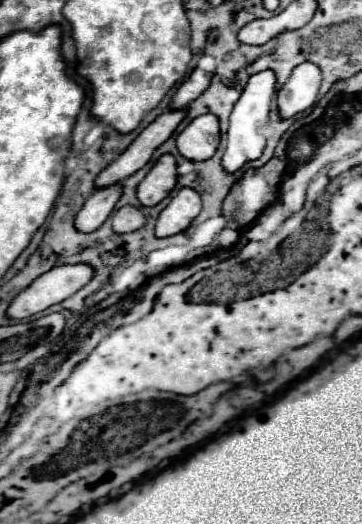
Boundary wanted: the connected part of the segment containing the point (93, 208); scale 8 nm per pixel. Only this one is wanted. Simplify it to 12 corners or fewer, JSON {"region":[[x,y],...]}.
{"region":[[122,186],[96,190],[76,216],[76,230],[98,230],[114,210]]}

